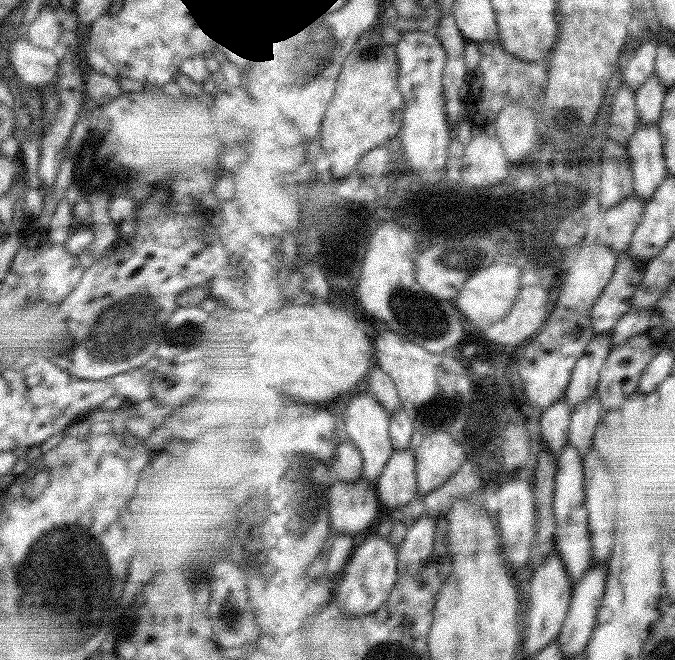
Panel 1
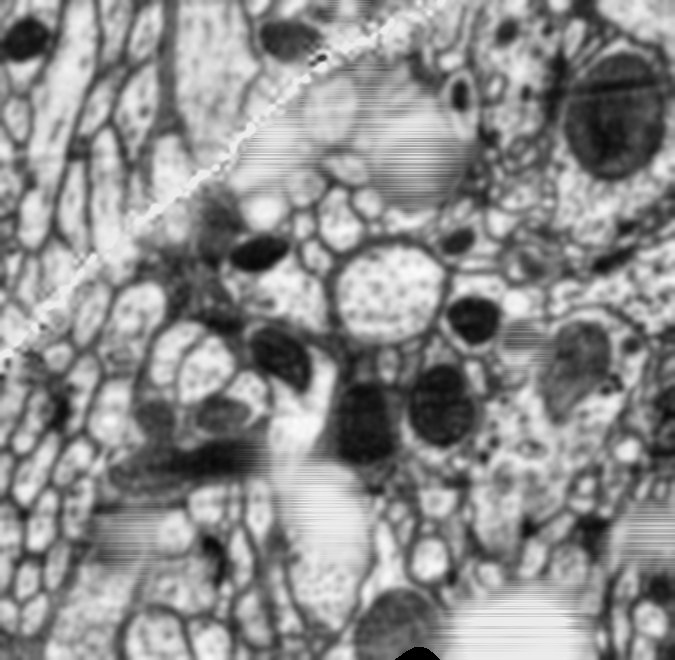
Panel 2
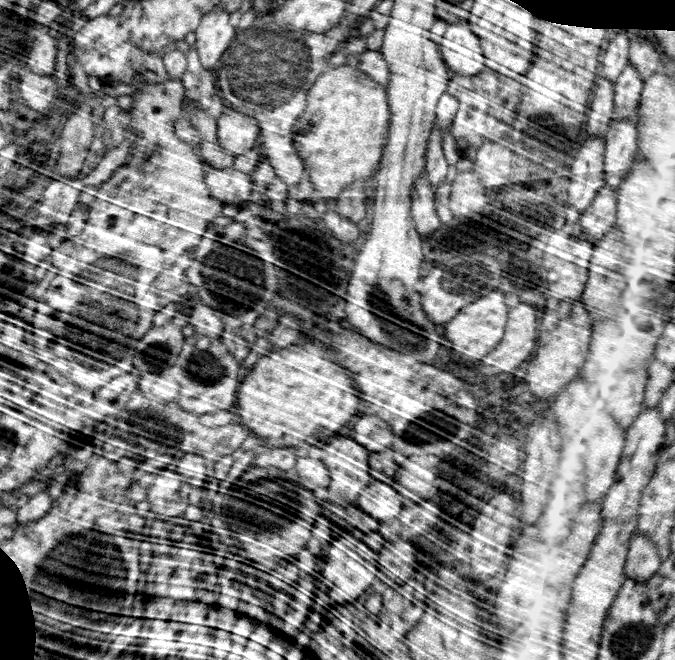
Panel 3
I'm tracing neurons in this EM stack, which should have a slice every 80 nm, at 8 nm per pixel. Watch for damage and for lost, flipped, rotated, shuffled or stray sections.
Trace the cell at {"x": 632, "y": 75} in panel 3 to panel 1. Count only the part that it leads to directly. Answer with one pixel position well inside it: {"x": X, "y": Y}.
{"x": 647, "y": 99}

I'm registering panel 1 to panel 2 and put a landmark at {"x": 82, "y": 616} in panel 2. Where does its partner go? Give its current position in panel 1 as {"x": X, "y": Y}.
{"x": 594, "y": 52}

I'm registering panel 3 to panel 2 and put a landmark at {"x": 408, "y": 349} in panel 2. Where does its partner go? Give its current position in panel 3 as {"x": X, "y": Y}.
{"x": 269, "y": 335}

